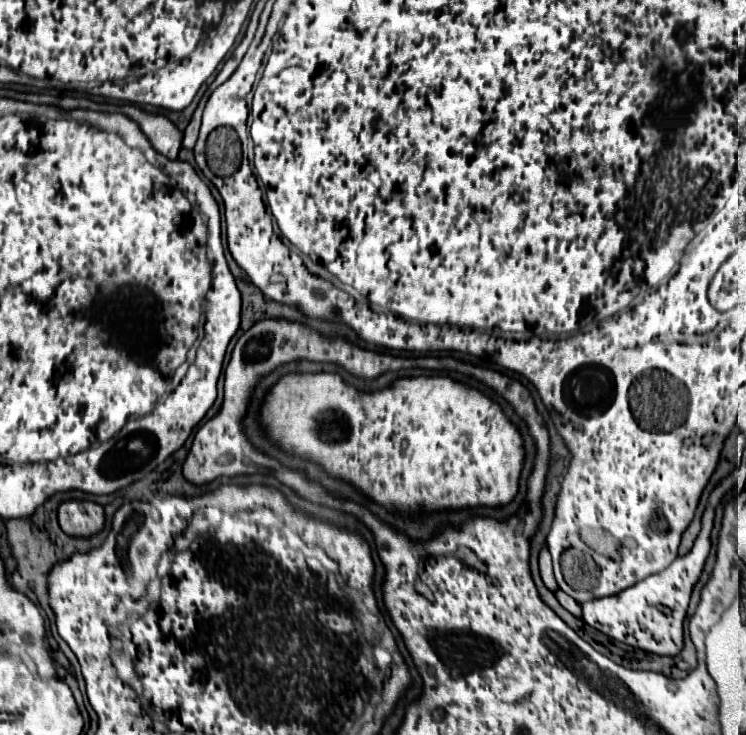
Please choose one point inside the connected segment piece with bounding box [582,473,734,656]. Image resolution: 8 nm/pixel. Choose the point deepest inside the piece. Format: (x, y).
(649, 615)

